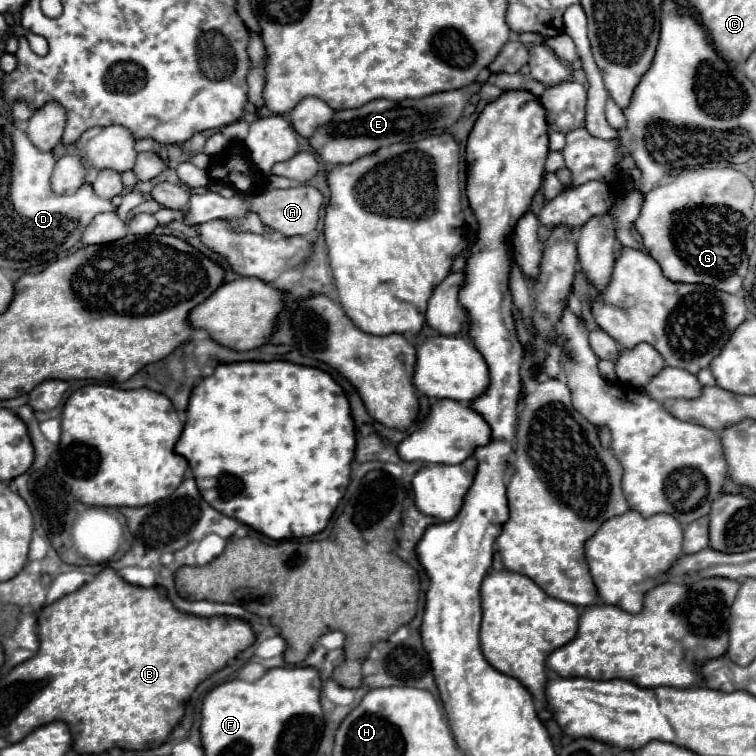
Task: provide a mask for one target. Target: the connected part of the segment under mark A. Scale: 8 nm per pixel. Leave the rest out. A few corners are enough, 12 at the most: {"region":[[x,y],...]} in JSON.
{"region":[[310,185],[252,197],[250,209],[286,237],[318,225],[322,193]]}

